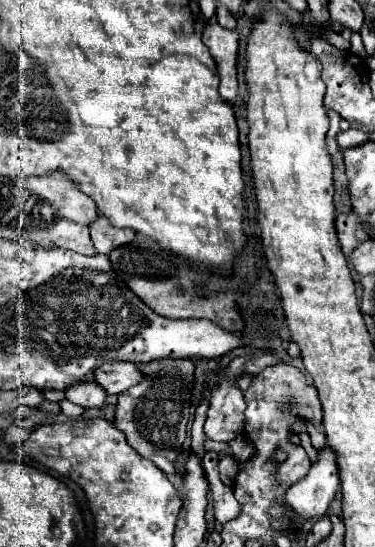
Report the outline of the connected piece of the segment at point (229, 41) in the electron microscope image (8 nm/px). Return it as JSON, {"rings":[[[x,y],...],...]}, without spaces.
{"rings":[[[209,23],[205,29],[203,29],[203,43],[207,45],[211,57],[215,59],[217,63],[217,73],[219,73],[219,93],[225,101],[233,101],[237,97],[237,31],[231,31],[231,29],[225,29],[221,27],[219,23]]]}

